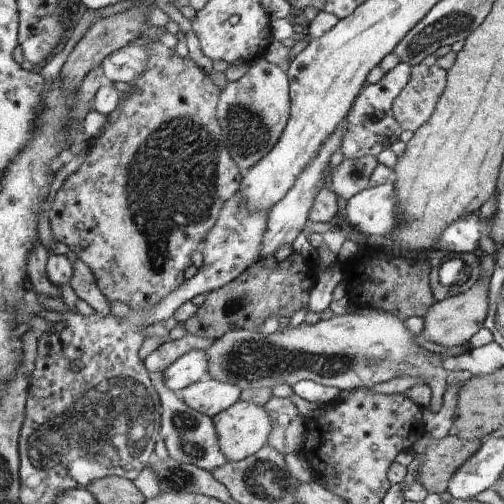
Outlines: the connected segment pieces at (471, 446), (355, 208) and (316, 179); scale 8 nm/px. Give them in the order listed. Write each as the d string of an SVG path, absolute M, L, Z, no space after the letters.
M427 432L417 442L419 459L416 480L428 492L439 494L447 489L452 474L480 448L479 439L460 439L454 433L434 439Z
M391 180L385 184L361 191L348 200L340 217L353 229L366 234L387 236L394 227L396 192Z
M342 122L340 128L336 130L335 134L324 144L320 153L316 156L316 160L312 161L308 168L300 174L297 178L296 184L293 188L285 195L285 198L278 202L270 211L268 216L268 223L266 233L262 244L261 259L272 257L279 248L285 248L285 246L291 246L299 236L301 232L305 230L307 222L310 219L310 212L312 204L315 202L315 197L319 194L319 191L323 186L323 176L325 176L325 170L327 170L327 164L333 156L333 152L343 144L344 134L348 131L348 122Z

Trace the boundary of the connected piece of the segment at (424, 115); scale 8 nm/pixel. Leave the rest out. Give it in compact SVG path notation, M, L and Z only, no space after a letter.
M421 63L411 67L403 92L392 102L392 117L402 130L419 129L435 112L448 84L448 71L445 66Z

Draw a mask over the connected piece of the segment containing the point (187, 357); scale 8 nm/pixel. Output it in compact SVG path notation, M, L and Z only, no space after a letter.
M195 349L184 354L171 367L162 372L165 386L179 392L181 389L207 378L209 370L208 356L202 349Z

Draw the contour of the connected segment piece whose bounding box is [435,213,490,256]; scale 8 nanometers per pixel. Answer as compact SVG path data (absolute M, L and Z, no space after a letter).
M473 213L453 222L444 230L440 240L435 244L435 250L441 250L446 256L459 253L475 253L477 240L490 231L490 222L483 222Z

